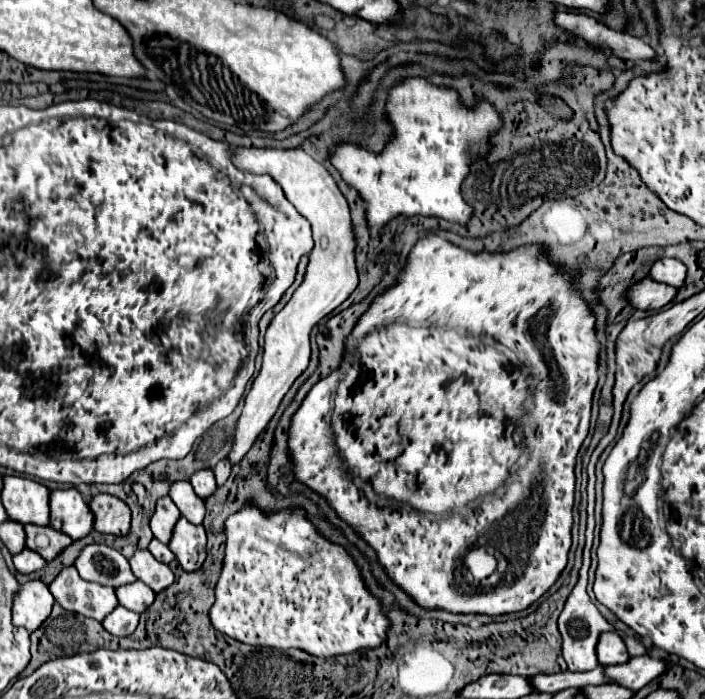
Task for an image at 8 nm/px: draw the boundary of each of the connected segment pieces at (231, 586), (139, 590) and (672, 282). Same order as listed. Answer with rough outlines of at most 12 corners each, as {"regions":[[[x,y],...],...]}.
{"regions":[[[301,508],[227,518],[211,626],[317,658],[391,622]],[[141,580],[115,588],[127,610],[141,614],[155,592]],[[659,258],[651,280],[679,288],[685,266],[675,258]]]}

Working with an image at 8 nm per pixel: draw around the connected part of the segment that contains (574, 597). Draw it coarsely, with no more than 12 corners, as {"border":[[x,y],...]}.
{"border":[[587,566],[559,616],[569,672],[599,666],[595,640],[613,630],[587,596]]}

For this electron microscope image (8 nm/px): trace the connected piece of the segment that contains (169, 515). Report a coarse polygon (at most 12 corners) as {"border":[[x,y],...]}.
{"border":[[161,496],[151,516],[151,530],[163,544],[181,512]]}

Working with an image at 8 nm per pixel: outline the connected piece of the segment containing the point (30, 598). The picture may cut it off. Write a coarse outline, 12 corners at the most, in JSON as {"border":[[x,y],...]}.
{"border":[[43,580],[21,584],[13,624],[33,632],[55,598]]}

